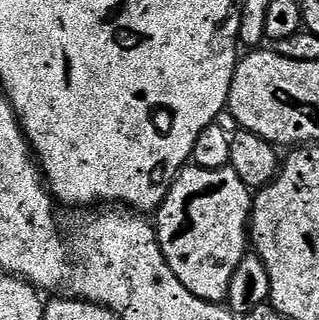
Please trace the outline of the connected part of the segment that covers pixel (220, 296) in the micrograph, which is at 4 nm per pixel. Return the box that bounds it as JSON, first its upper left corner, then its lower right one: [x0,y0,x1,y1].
[154,166,253,304]

